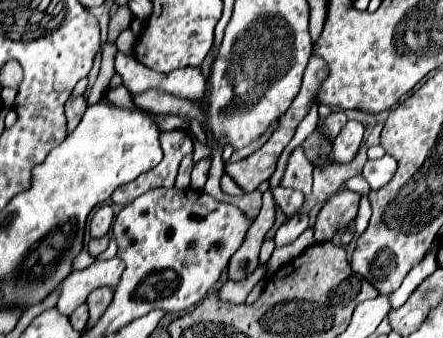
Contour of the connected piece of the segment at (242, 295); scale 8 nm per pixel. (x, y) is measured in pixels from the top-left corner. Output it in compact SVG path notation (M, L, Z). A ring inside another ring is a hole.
M258 266L250 276L246 276L244 280L238 280L238 282L234 282L234 280L230 280L230 282L226 282L222 288L220 288L220 298L222 300L230 300L230 302L244 302L246 300L246 296L248 296L248 292L266 276L266 266Z

